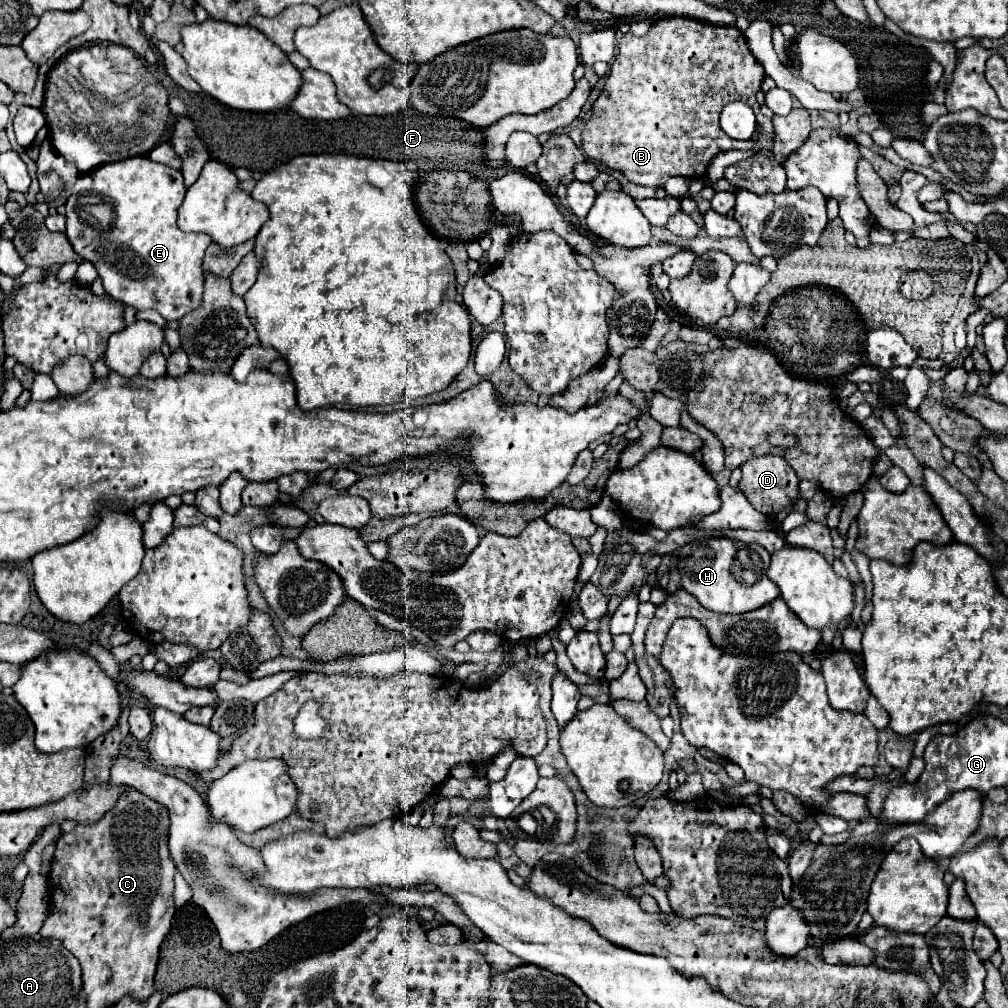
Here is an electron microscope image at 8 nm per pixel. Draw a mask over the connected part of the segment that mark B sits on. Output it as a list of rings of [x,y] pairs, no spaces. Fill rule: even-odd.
[[[665,17],[651,25],[651,31],[643,37],[625,33],[619,41],[619,53],[611,65],[609,77],[597,101],[593,103],[593,115],[585,121],[581,133],[581,147],[585,155],[613,171],[623,173],[629,181],[639,185],[661,187],[669,177],[681,175],[687,179],[701,179],[711,159],[729,149],[771,149],[773,131],[771,119],[763,117],[755,99],[765,77],[763,65],[751,55],[743,33],[737,27],[711,25],[687,17]],[[733,101],[747,103],[763,129],[757,145],[753,141],[731,139],[719,125],[721,109]]]

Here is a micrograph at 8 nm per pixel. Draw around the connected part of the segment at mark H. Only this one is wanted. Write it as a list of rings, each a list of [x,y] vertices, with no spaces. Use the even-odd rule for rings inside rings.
[[[709,537],[695,539],[679,551],[679,575],[681,587],[697,597],[697,601],[715,613],[747,613],[763,607],[779,597],[779,587],[767,577],[771,555],[757,543],[743,543],[735,539]],[[737,561],[737,575],[735,575]]]

